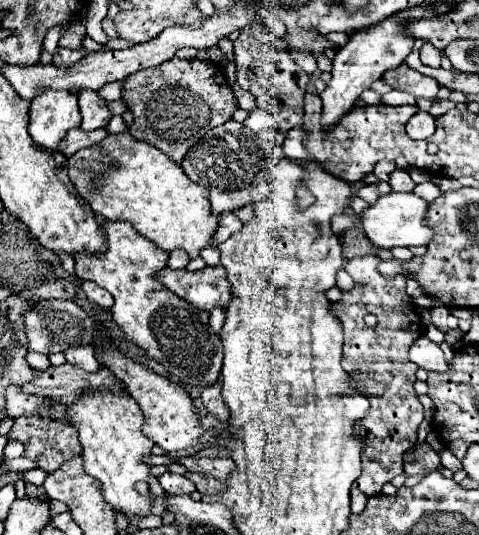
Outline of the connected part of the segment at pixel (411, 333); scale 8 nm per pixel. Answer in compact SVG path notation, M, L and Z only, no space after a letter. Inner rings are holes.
M378 256L348 260L344 270L352 274L356 286L350 292L344 292L340 302L332 304L332 312L346 330L344 368L364 386L364 396L370 400L370 410L358 424L360 432L368 436L368 444L362 448L362 474L358 482L354 482L354 486L366 496L380 494L386 482L402 474L404 452L416 444L418 426L424 418L422 404L412 386L418 366L408 360L408 350L414 340L422 336L424 326L420 326L418 308L414 316L414 304L406 294L406 278L384 278L378 272L378 262ZM366 314L374 314L378 324L366 326Z

